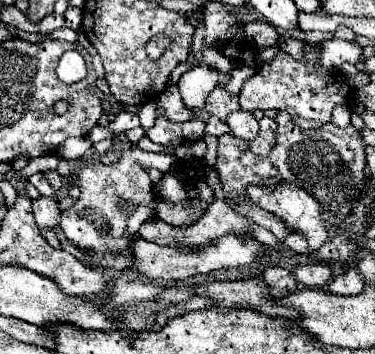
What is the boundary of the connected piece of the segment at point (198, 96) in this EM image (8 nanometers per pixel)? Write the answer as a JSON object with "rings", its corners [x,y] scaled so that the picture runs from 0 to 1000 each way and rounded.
{"rings":[[[520,186],[504,203],[493,203],[472,232],[493,299],[520,328],[547,305],[547,277],[579,237],[584,237],[584,203],[563,186]]]}

